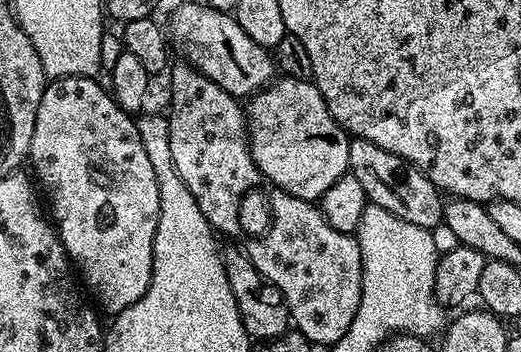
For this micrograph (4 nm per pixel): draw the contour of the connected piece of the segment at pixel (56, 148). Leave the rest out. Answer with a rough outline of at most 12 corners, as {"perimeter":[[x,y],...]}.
{"perimeter":[[95,77],[37,107],[29,165],[114,315],[149,287],[157,175]]}

